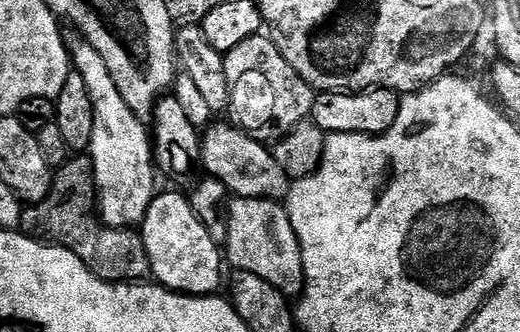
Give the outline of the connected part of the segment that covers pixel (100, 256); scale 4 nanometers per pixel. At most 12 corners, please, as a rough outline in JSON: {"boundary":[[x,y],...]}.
{"boundary":[[94,163],[53,173],[50,232],[109,284],[151,275],[141,231],[100,226]]}

